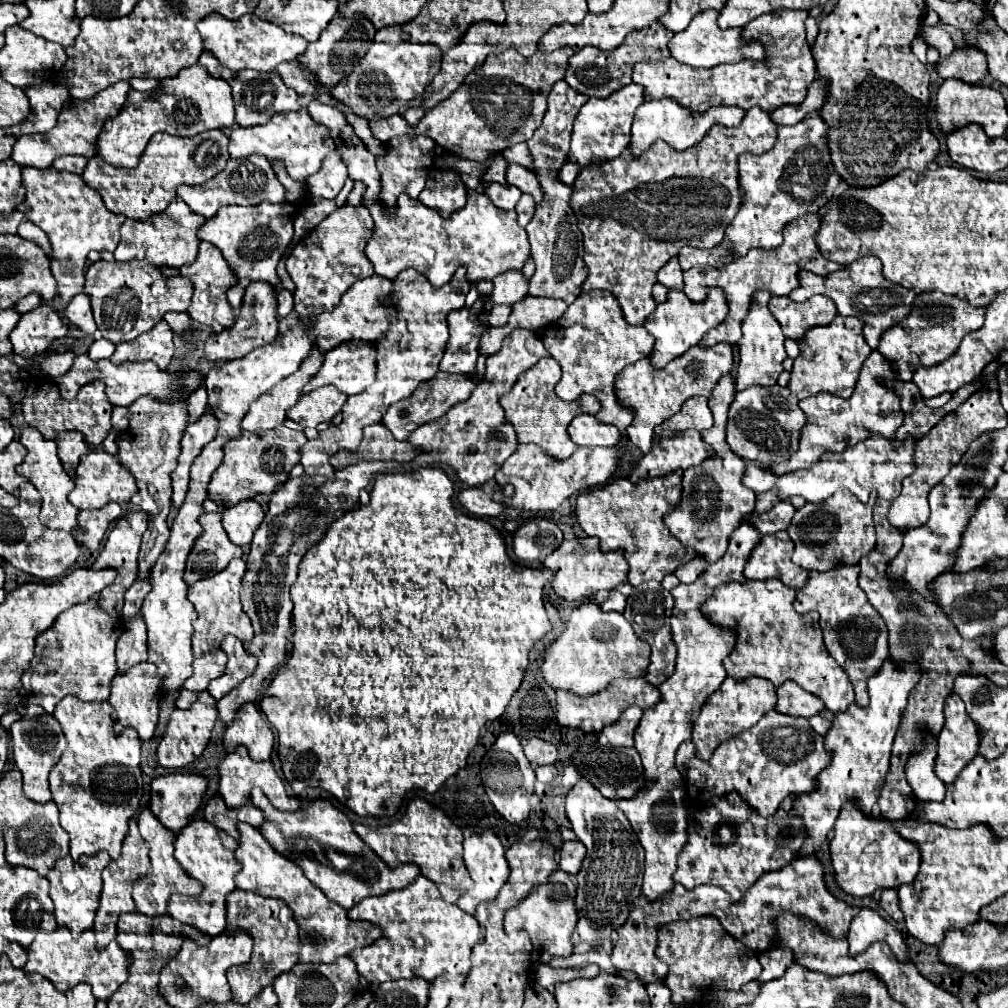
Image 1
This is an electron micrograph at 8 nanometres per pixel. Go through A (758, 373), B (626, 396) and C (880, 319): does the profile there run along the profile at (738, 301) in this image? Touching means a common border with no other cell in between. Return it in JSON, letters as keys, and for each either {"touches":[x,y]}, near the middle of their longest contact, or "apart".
{"A":{"touches":[748,309]},"B":{"touches":[715,344]},"C":{"touches":[815,273]}}

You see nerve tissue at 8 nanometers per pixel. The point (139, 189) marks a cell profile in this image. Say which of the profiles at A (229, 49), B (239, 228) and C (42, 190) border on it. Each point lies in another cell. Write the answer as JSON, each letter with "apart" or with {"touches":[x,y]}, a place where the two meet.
{"A":"apart","B":"apart","C":{"touches":[102,198]}}

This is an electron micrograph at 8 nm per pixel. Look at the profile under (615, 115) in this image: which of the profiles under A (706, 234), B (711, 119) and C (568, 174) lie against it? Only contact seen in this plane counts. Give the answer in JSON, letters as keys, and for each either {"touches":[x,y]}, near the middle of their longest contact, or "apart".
{"A":{"touches":[605,160]},"B":{"touches":[632,123]},"C":{"touches":[574,162]}}

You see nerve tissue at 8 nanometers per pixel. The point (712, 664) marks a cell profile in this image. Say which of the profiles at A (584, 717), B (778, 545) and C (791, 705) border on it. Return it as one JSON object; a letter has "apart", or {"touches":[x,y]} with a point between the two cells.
{"A":{"touches":[657,702]},"B":{"touches":[748,558]},"C":"apart"}

